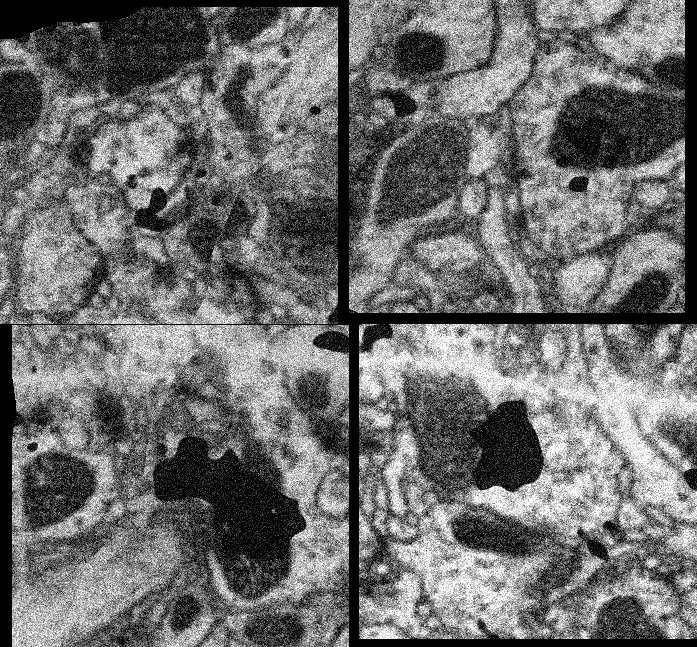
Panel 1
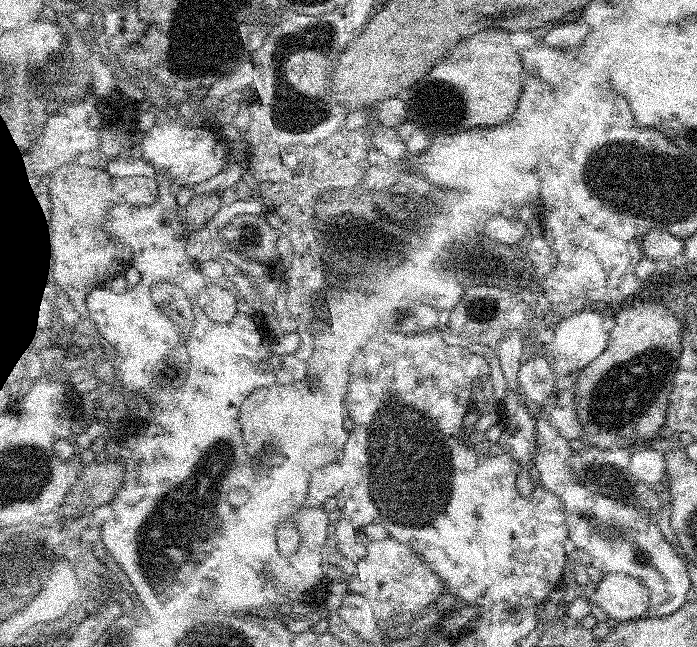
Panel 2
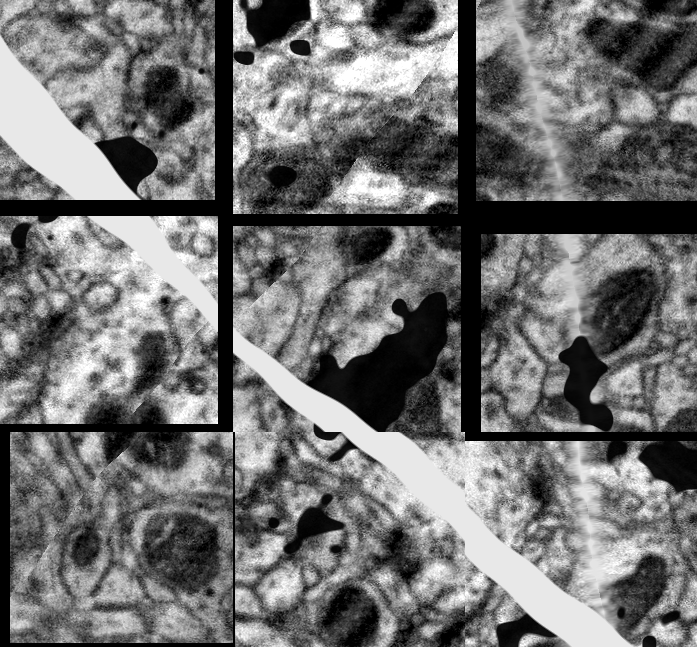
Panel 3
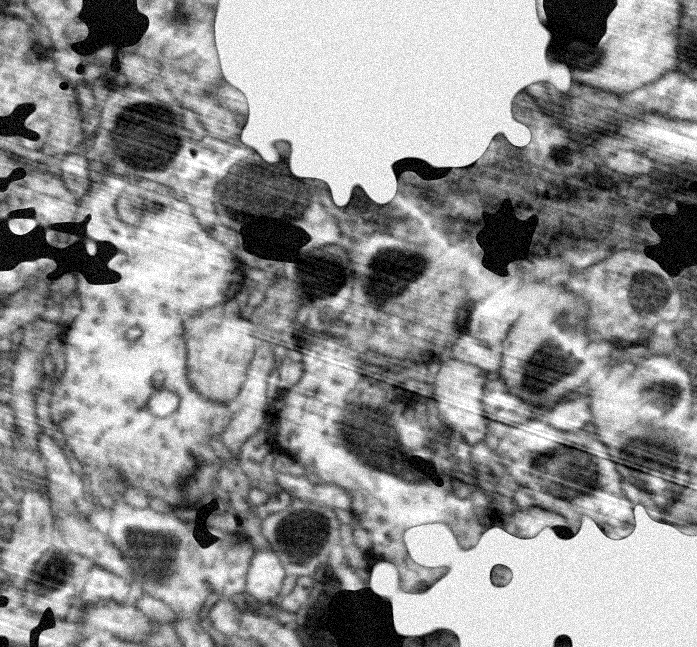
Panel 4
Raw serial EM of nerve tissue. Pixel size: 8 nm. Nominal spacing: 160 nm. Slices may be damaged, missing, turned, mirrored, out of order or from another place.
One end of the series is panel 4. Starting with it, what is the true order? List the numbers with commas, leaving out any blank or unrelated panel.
4, 3, 2, 1

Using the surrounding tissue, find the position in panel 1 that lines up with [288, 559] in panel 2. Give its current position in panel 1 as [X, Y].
[338, 522]

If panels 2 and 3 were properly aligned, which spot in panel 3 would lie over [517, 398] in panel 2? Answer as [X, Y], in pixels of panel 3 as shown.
[514, 323]

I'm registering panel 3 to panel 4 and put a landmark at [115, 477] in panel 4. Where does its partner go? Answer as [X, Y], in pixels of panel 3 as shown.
[146, 460]

